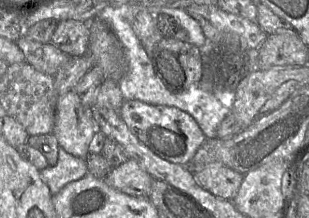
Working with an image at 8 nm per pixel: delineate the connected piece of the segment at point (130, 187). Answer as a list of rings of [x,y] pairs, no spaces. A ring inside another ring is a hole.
[[[128,158],[123,164],[113,167],[103,180],[123,193],[148,198],[153,178],[135,159]]]

